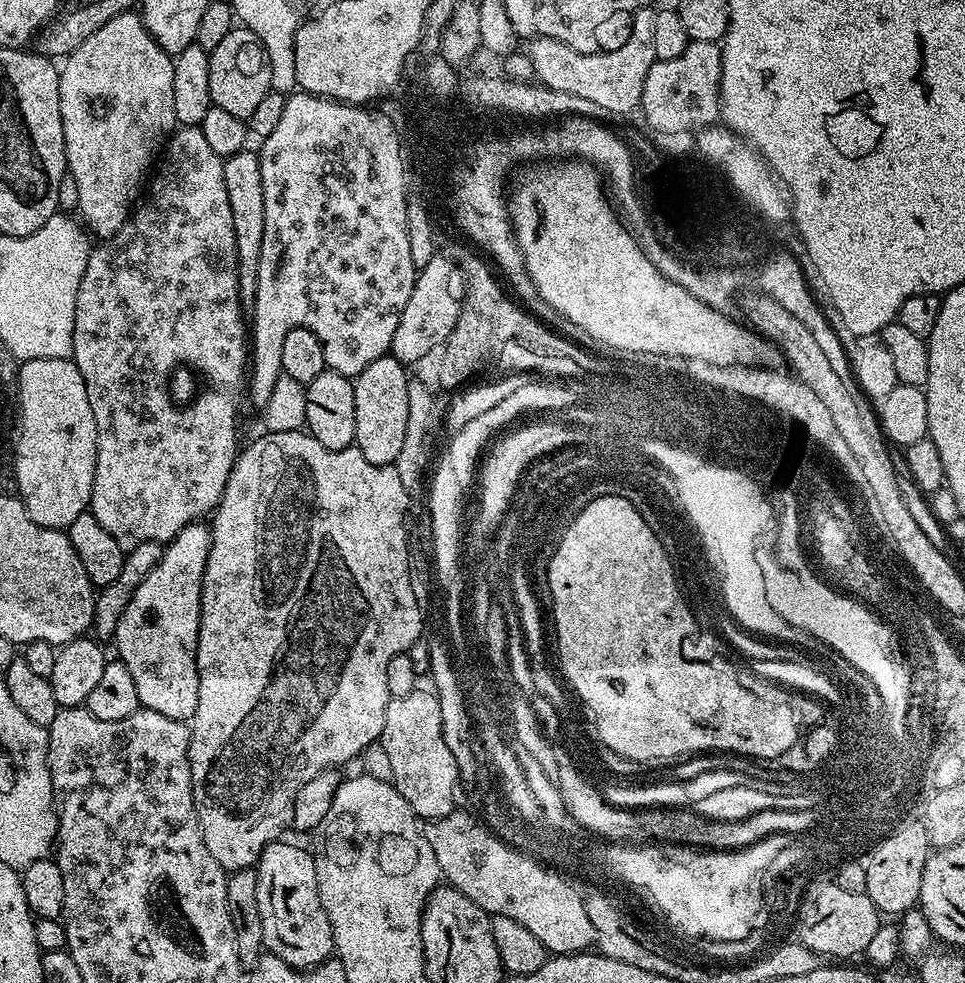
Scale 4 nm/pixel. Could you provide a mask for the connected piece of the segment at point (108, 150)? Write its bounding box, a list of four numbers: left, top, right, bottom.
[58,10,177,237]

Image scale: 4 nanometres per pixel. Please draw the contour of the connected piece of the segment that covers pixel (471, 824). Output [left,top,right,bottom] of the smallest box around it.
[426,810,585,954]

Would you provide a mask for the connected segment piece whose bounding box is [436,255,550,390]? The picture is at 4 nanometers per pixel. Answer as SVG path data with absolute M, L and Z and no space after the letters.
M479 255L476 256L459 257L458 260L460 271L466 277L466 291L464 303L460 306L458 322L439 353L439 356L441 355L440 369L437 370L436 376L444 388L460 390L469 382L475 381L477 379L475 376L479 372L481 375L487 369L490 354L493 353L495 347L504 344L508 337L544 338L550 331L547 324L541 324L531 312L520 307L519 303L506 291L497 273L491 267L488 269Z

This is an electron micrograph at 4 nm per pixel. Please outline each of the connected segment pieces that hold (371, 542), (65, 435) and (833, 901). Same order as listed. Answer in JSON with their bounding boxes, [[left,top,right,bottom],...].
[[188,430,425,874],[14,358,96,530],[798,878,882,962]]

